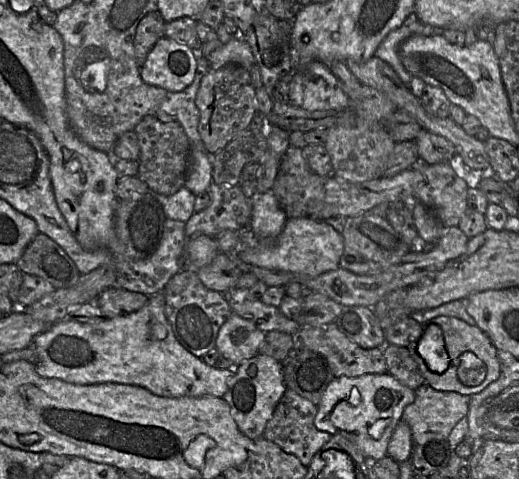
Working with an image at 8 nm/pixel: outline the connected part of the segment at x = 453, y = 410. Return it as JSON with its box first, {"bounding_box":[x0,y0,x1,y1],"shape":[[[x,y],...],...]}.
{"bounding_box":[402,383,470,445],"shape":[[[427,383],[415,390],[414,401],[407,405],[402,414],[412,432],[414,445],[421,444],[421,438],[427,433],[436,433],[437,438],[448,438],[455,425],[468,414],[470,396],[453,391],[441,391]]]}

